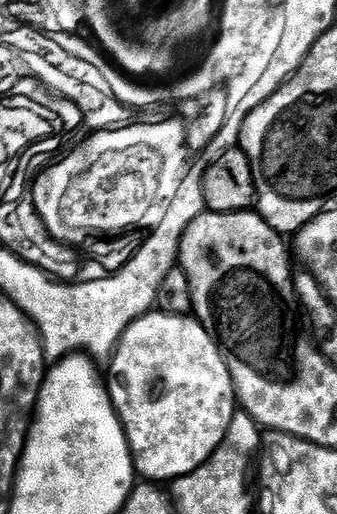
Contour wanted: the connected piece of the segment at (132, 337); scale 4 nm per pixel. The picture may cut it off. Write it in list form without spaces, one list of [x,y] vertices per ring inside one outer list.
[[[163,312],[142,315],[125,328],[110,365],[112,375],[106,379],[106,387],[128,437],[135,473],[144,477],[141,479],[168,484],[193,474],[228,437],[230,424],[238,414],[236,385],[228,371],[228,359],[215,337],[195,317]]]

